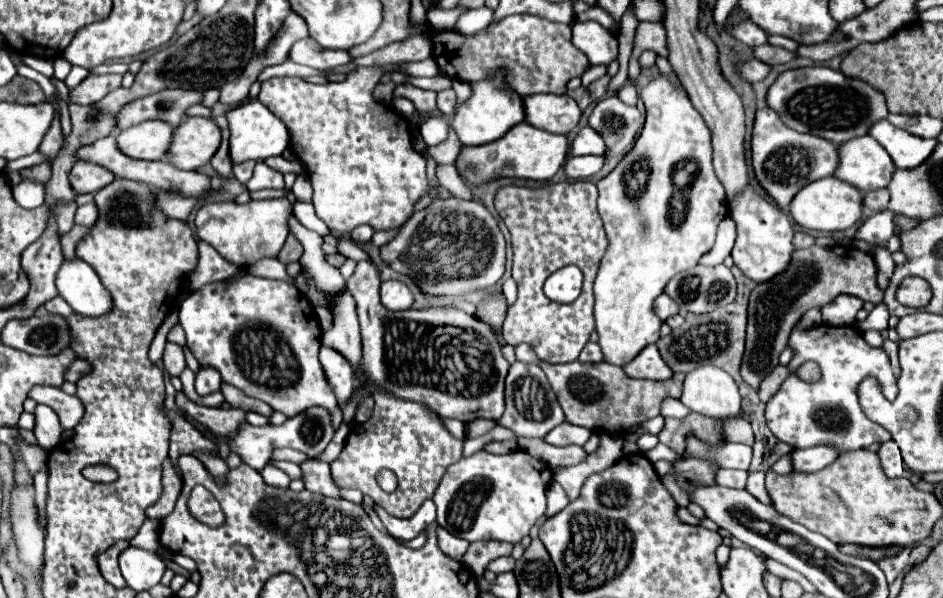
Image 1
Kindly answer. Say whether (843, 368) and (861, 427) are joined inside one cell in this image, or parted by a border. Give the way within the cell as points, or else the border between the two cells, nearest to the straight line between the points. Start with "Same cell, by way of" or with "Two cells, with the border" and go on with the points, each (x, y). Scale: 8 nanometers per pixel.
Same cell, by way of (848, 398)

